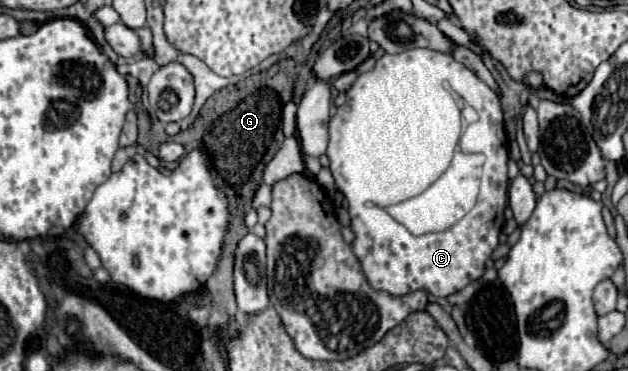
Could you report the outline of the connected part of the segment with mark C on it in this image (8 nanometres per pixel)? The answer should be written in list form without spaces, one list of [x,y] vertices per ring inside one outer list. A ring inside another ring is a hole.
[[[413,48],[397,54],[385,53],[376,60],[376,66],[370,72],[360,74],[346,92],[346,102],[330,120],[330,142],[326,154],[330,158],[330,172],[336,186],[348,200],[350,226],[354,232],[352,252],[360,260],[362,272],[374,290],[384,290],[392,296],[406,296],[410,292],[424,290],[436,298],[446,298],[460,292],[466,288],[466,284],[478,280],[486,272],[486,262],[492,258],[492,252],[498,246],[500,230],[504,226],[504,208],[508,202],[508,136],[498,96],[466,66],[446,54],[427,48]],[[450,89],[458,92],[469,104],[466,106],[474,108],[480,116],[476,124],[468,126],[464,136],[464,105],[456,104],[450,96]]]

